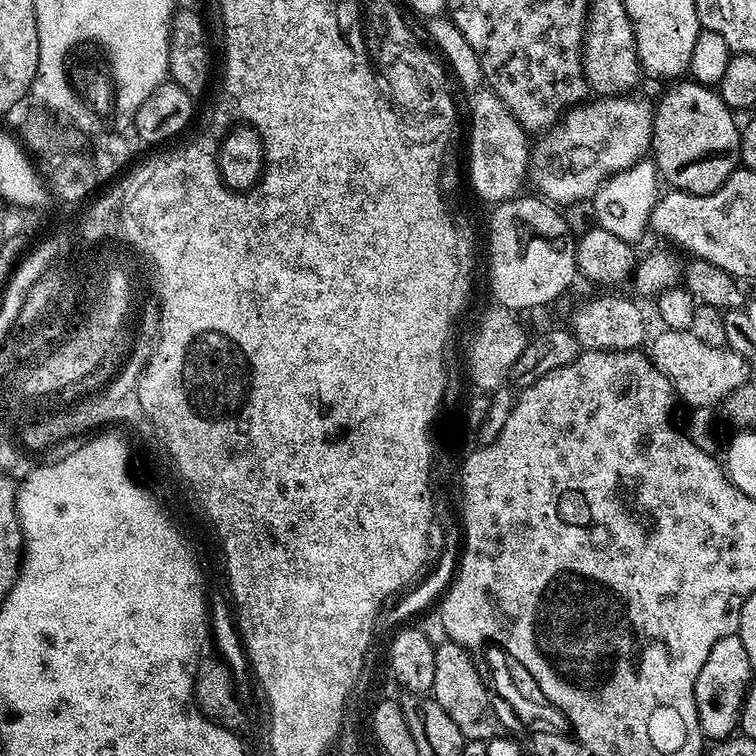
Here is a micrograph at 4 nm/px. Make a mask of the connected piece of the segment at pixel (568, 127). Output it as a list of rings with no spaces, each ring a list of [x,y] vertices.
[[[632,94],[592,99],[567,109],[541,135],[545,136],[531,145],[531,179],[536,179],[539,195],[553,205],[591,201],[613,177],[645,159],[652,147],[653,105],[635,100]]]

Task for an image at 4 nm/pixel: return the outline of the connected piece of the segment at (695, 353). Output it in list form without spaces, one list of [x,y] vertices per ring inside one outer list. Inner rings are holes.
[[[660,330],[656,341],[652,344],[651,359],[657,368],[663,372],[673,384],[674,392],[689,404],[692,410],[708,410],[716,404],[723,402],[732,392],[749,383],[748,364],[740,352],[732,352],[731,347],[715,348],[708,346],[699,338],[694,338],[691,330],[687,332],[674,332]]]

